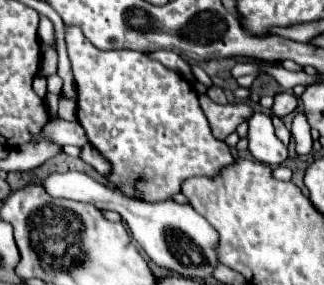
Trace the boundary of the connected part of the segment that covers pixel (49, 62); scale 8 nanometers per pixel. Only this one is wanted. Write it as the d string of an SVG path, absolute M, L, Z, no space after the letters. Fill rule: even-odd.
M43 45L41 47L41 75L53 75L57 71L57 53L53 47Z

